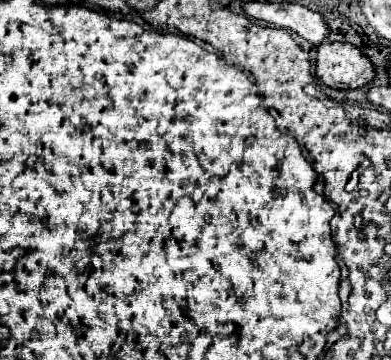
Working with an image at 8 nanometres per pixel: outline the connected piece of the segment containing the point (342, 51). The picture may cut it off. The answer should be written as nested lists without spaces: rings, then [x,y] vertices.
[[[347,42],[317,46],[317,78],[331,88],[361,88],[375,76],[365,54]]]

